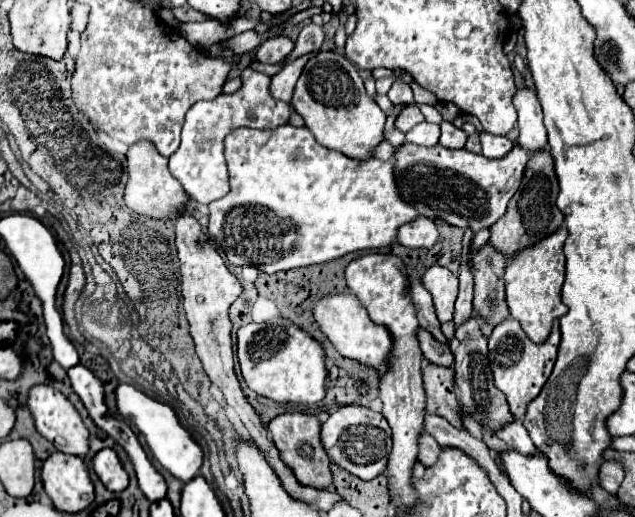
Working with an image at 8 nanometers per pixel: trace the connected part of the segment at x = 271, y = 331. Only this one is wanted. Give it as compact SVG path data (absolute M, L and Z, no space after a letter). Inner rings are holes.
M284 318L270 320L270 328L268 324L246 324L238 328L238 360L248 388L274 402L318 406L326 394L324 380L328 372L322 346ZM282 332L286 332L284 340L280 340L284 336Z

